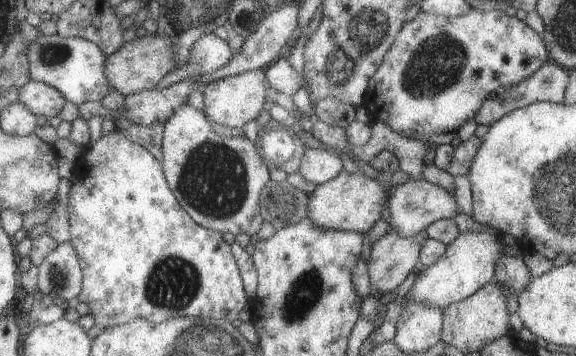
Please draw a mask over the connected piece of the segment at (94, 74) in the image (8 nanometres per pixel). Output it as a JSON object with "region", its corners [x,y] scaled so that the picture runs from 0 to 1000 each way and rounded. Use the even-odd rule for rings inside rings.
{"region":[[[69,98],[50,135],[50,171],[54,219],[59,228],[73,228],[99,247],[118,284],[137,295],[153,287],[153,281],[181,281],[191,256],[196,256],[189,213],[186,211],[188,154],[167,121],[151,115],[139,104],[109,104],[97,98]]]}

